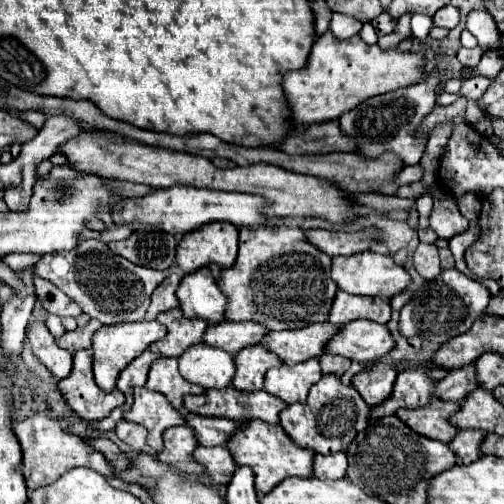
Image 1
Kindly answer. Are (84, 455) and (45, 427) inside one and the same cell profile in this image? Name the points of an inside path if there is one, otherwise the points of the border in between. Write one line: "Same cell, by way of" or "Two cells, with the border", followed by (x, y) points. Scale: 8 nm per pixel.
Same cell, by way of (58, 446)

